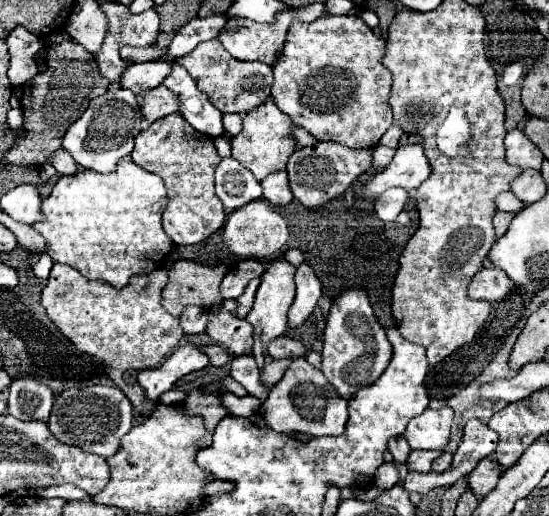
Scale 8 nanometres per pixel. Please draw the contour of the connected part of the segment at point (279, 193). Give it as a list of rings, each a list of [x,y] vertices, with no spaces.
[[[279,170],[275,174],[269,174],[265,180],[261,180],[263,186],[263,198],[269,200],[271,204],[289,204],[293,200],[293,192],[289,188],[287,180],[287,170]]]

